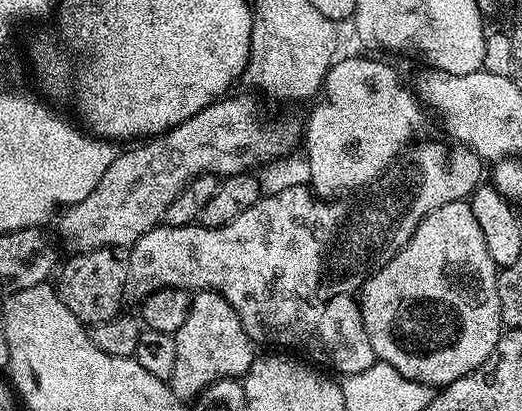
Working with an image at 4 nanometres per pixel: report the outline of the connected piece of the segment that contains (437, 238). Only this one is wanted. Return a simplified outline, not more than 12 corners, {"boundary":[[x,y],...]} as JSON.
{"boundary":[[467,200],[358,295],[376,357],[446,386],[505,331]]}

